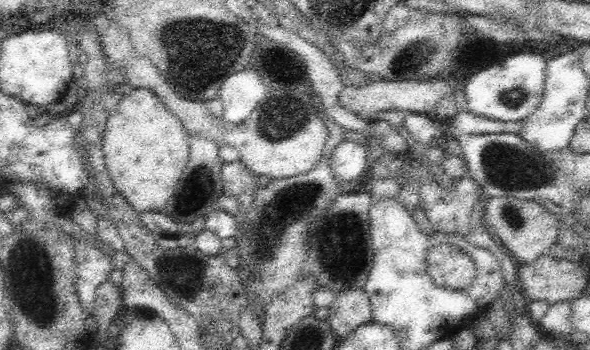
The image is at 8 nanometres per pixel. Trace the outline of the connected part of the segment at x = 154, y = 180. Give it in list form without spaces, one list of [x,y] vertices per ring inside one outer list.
[[[133,88],[129,95],[124,95],[108,112],[107,127],[104,129],[102,141],[103,155],[105,155],[104,166],[111,179],[113,179],[112,182],[115,183],[116,191],[121,193],[124,199],[128,201],[128,204],[131,205],[133,209],[136,209],[136,211],[162,211],[167,201],[173,197],[173,191],[175,191],[178,179],[181,177],[183,168],[188,162],[188,155],[190,154],[189,133],[185,130],[185,126],[183,126],[181,120],[175,119],[175,115],[169,111],[169,108],[165,107],[165,105],[157,99],[157,95],[147,88]]]

